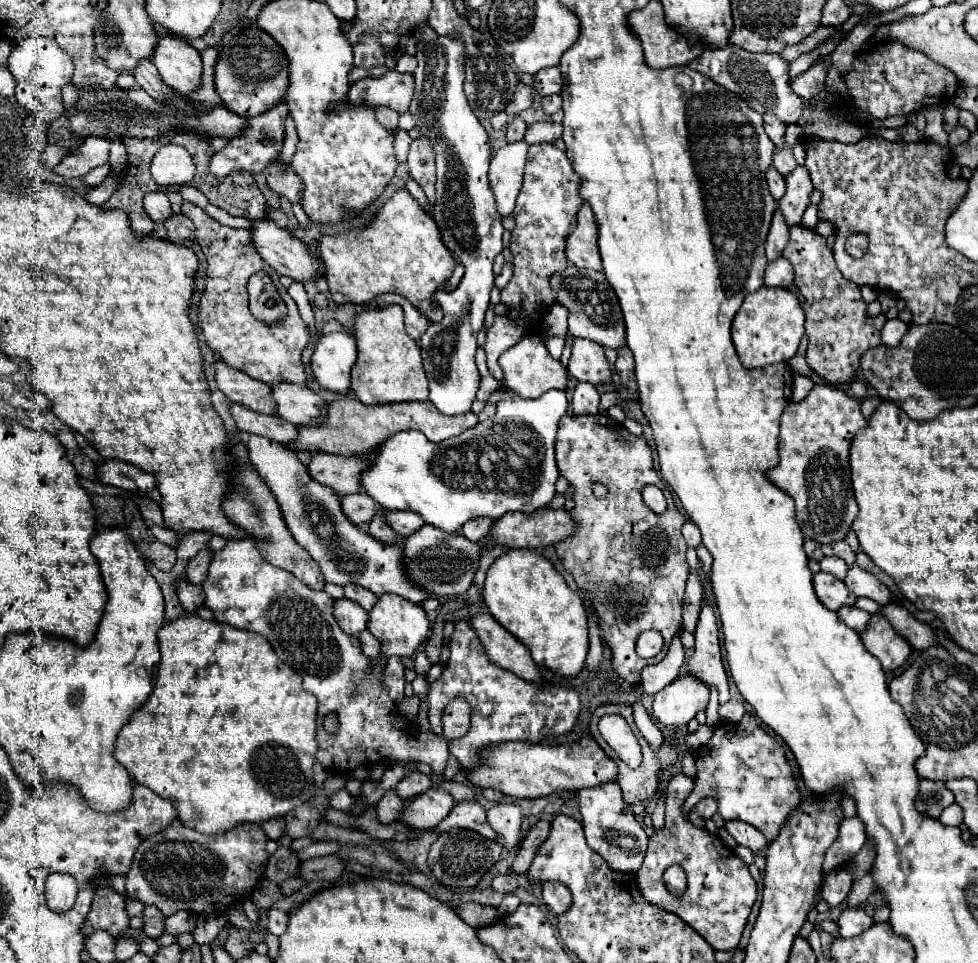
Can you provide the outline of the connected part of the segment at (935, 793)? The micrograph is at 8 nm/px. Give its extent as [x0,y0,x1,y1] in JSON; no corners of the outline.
[916,781,954,817]

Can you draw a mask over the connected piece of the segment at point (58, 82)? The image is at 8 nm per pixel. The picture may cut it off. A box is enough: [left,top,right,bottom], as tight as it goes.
[8,37,74,123]

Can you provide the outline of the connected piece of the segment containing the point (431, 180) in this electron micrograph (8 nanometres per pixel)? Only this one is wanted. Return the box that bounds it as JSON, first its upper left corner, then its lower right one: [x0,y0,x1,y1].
[408,137,436,203]

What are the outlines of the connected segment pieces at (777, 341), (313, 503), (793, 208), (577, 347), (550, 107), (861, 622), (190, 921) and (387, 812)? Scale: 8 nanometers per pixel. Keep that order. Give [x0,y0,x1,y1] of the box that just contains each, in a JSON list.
[[732,287,804,369],[240,431,428,603],[778,165,812,227],[568,337,612,385],[542,95,562,115],[838,605,870,631],[164,913,196,935],[376,791,402,823]]

